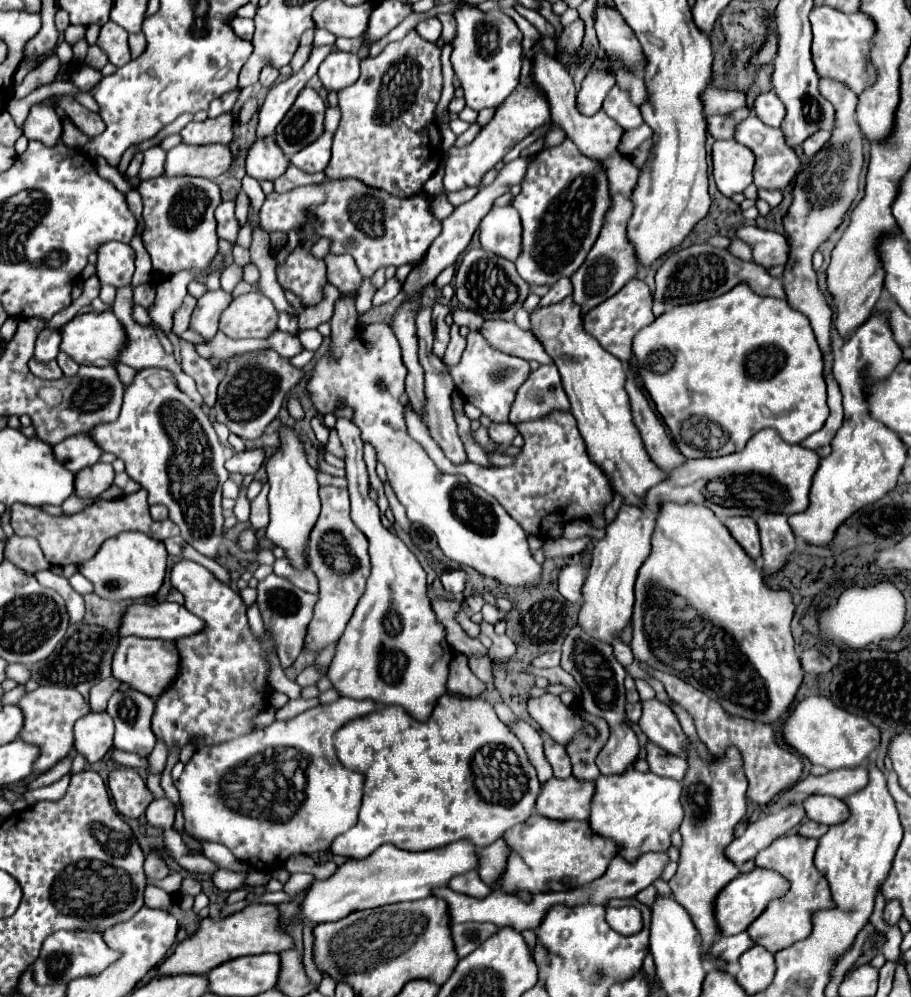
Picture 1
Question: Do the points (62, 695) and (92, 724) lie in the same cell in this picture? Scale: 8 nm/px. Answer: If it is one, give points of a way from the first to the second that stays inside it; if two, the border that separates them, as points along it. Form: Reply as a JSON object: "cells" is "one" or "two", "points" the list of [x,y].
{"cells":"two","points":[[72,752],[74,743],[74,724],[80,718],[87,716],[91,711]]}

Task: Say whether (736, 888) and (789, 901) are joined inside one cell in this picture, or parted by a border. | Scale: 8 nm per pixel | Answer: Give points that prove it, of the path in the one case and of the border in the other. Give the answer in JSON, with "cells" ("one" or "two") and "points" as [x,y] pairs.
{"cells":"two","points":[[754,921],[764,913],[770,900],[781,896],[781,893],[784,893],[789,886],[789,883],[785,881],[781,874],[773,870],[756,867]]}

